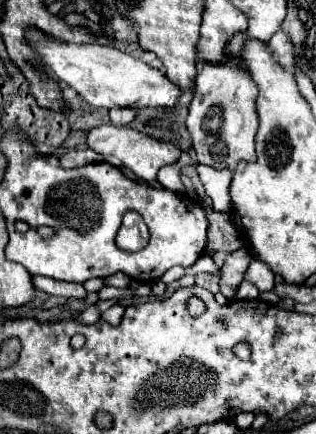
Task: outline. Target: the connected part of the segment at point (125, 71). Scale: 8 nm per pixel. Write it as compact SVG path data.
M29 30L29 46L37 52L39 58L43 58L45 66L49 68L49 72L63 84L71 86L83 100L87 100L91 106L95 108L155 108L155 110L169 110L177 104L181 90L169 82L169 78L161 72L151 68L149 64L145 64L139 58L133 58L131 54L125 54L117 48L111 46L99 46L99 44L63 44L63 42L55 42L49 40L49 36L37 32L37 30Z

